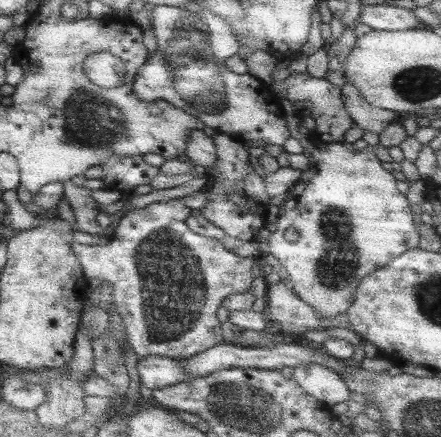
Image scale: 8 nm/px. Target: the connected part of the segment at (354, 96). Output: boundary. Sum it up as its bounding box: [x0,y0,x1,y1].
[342,82,397,135]

